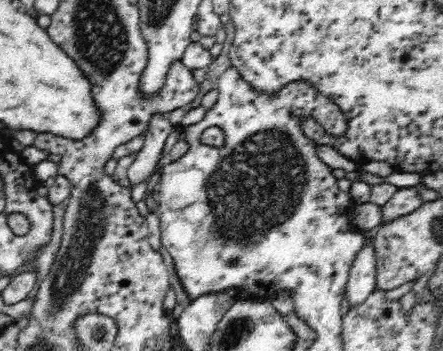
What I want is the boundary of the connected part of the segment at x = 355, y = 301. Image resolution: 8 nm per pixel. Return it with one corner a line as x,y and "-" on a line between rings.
365,242
364,247
351,264
344,296
349,308
356,308
375,290
375,254
373,244

